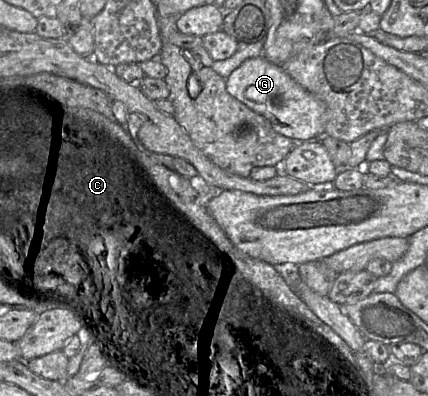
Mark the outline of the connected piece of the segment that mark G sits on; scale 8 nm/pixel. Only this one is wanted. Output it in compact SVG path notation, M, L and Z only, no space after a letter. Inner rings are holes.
M264 56L242 62L226 79L226 89L234 98L264 116L276 132L296 143L325 135L325 104L299 85L282 66L269 62Z

